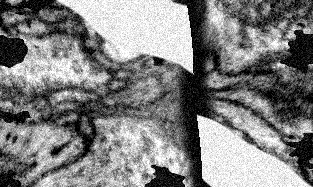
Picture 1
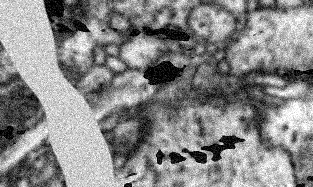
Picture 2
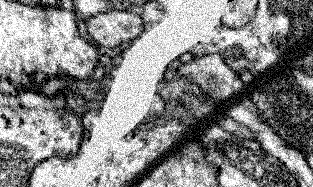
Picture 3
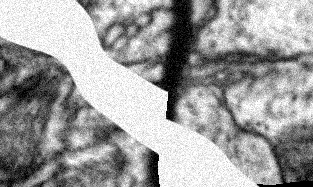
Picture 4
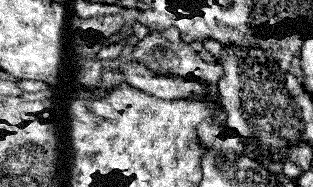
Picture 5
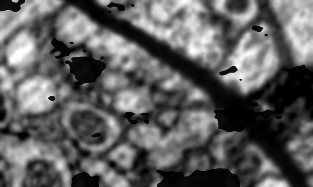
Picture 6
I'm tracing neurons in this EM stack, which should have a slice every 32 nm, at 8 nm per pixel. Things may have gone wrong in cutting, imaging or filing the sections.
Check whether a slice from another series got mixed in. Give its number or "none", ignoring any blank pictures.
6

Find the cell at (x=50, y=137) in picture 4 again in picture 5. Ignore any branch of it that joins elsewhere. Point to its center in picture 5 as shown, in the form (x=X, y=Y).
(x=267, y=107)

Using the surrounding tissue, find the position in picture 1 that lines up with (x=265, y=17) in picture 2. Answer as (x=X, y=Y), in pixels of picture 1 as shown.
(x=60, y=40)

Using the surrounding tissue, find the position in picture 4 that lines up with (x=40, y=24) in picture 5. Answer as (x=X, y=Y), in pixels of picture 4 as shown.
(x=280, y=5)

